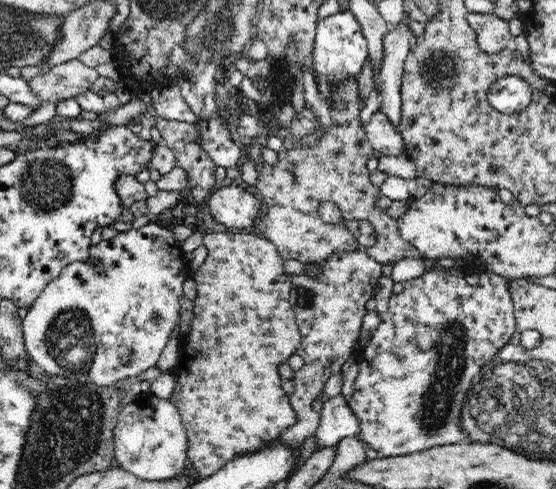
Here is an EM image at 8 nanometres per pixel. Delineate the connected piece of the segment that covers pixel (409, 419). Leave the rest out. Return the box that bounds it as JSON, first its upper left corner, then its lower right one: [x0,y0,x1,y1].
[348,268,516,456]

